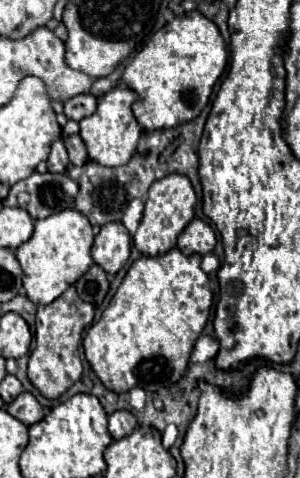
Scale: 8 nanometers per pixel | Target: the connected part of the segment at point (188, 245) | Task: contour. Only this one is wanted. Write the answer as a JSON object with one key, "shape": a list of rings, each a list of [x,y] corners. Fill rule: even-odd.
{"shape":[[[194,218],[178,236],[178,248],[182,250],[182,254],[190,256],[190,254],[206,254],[210,250],[214,250],[216,244],[216,236],[214,230],[210,228],[210,224],[206,224],[200,218]]]}

